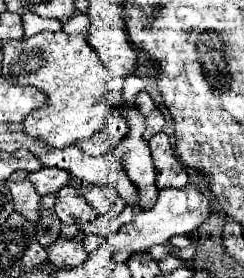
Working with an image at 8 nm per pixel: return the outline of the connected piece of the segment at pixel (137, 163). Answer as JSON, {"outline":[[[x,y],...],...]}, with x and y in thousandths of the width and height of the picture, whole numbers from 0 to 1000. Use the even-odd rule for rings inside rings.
{"outline":[[[549,388],[516,410],[516,424],[533,439],[533,468],[525,468],[525,489],[475,525],[467,554],[508,576],[508,597],[525,604],[525,633],[566,676],[566,741],[598,755],[598,748],[623,748],[623,734],[648,712],[639,604],[615,561],[607,511],[582,496],[590,424]]]}

